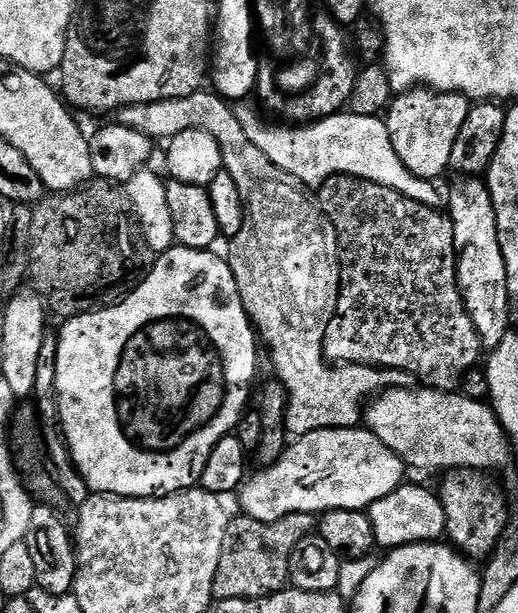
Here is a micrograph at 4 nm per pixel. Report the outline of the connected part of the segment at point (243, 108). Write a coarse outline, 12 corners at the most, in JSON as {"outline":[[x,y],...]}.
{"outline":[[234,108],[241,135],[303,186],[355,176],[429,208],[444,196],[416,178],[382,116],[265,124]]}

